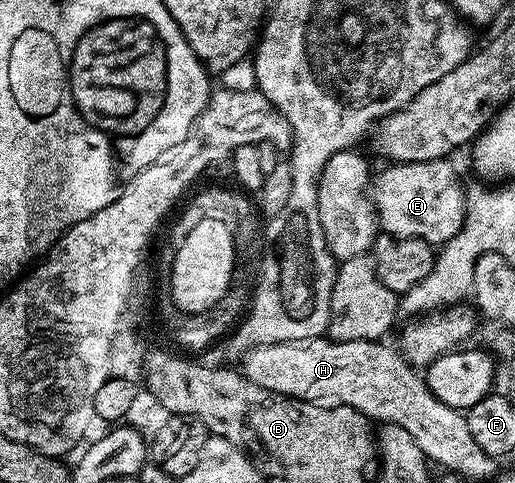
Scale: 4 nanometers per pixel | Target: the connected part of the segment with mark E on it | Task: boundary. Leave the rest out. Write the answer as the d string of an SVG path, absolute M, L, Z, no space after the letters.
M450 159L430 160L429 162L409 162L386 165L384 172L377 171L369 185L370 201L378 216L378 227L384 233L398 236L401 239L423 239L432 246L442 246L458 236L463 229L463 221L467 219L467 197L465 184L459 181L459 172L451 165Z

